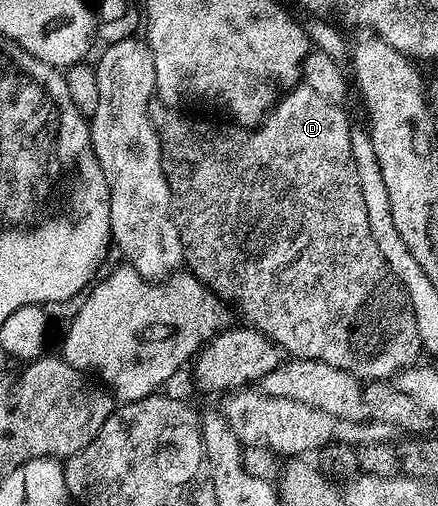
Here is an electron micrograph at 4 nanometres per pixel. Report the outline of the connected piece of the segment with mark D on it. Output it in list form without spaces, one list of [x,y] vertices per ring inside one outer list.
[[[297,86],[292,91],[285,92],[255,128],[215,128],[204,120],[187,120],[176,113],[179,111],[175,107],[159,102],[153,102],[148,107],[148,117],[156,127],[160,139],[162,170],[172,195],[172,220],[178,226],[178,234],[184,247],[184,259],[187,267],[192,267],[189,268],[191,275],[204,281],[221,301],[229,305],[236,304],[241,318],[244,319],[241,321],[247,327],[257,328],[289,357],[324,362],[338,370],[346,370],[361,382],[391,381],[396,373],[413,367],[418,360],[416,355],[421,355],[418,326],[414,322],[410,298],[404,293],[402,285],[393,278],[382,254],[378,254],[378,246],[374,246],[370,222],[366,219],[366,202],[362,202],[362,190],[358,186],[358,174],[354,158],[350,154],[350,134],[353,127],[348,124],[348,118],[341,108],[339,103],[332,104],[326,98],[318,98],[318,94],[314,94],[314,90],[308,87]]]

